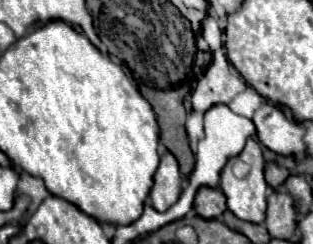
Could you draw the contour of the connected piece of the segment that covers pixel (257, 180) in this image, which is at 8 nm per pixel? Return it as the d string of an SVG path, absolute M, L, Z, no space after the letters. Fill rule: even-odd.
M249 138L243 152L229 160L227 166L221 172L221 192L227 198L227 208L245 222L261 224L265 220L265 192L267 192L267 182L263 176L265 160L261 152L261 144L255 138ZM241 160L249 164L249 174L245 178L237 178L233 174L233 162Z

